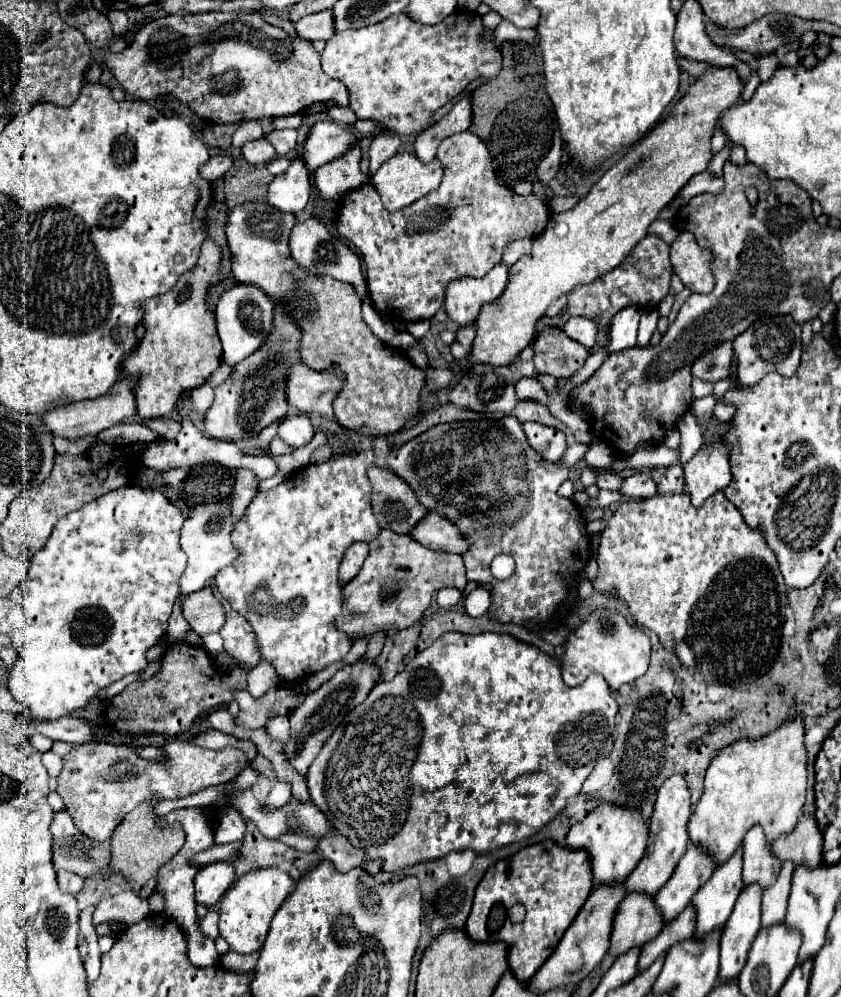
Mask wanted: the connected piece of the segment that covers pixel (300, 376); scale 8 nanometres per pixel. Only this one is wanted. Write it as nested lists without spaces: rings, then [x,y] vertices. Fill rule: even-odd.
[[[296,363],[288,373],[286,395],[292,409],[302,413],[320,413],[332,419],[332,403],[342,387],[344,377],[340,377],[340,369],[336,369],[336,365],[326,371],[316,371],[308,369],[304,363]]]

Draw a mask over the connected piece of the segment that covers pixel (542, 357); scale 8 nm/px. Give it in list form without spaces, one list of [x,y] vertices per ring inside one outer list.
[[[548,327],[532,343],[534,365],[538,373],[548,373],[552,377],[574,375],[590,355],[590,349],[572,341],[562,329]]]

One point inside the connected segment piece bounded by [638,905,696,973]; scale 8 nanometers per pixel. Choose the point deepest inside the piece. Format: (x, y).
(682, 927)

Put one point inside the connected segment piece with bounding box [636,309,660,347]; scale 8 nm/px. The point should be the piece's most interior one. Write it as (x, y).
(649, 319)

